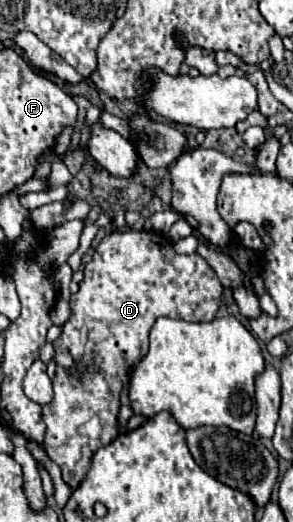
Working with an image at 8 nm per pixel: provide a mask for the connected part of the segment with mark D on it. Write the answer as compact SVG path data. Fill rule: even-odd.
M140 230L140 232L124 232L124 234L118 234L118 232L112 232L110 236L106 236L98 248L94 250L92 254L92 260L84 266L84 280L80 282L80 290L76 294L72 294L70 298L70 310L72 310L72 316L70 320L62 326L62 334L58 340L54 340L54 362L56 362L56 376L54 376L54 398L50 404L44 406L44 424L46 424L46 438L44 438L44 450L48 454L48 458L52 462L56 462L62 470L62 478L68 486L78 486L84 478L84 474L90 470L90 462L92 462L92 454L96 450L100 450L102 446L106 446L108 442L112 442L112 438L118 436L118 428L116 428L116 422L118 422L118 408L120 408L120 392L122 388L128 384L128 372L130 368L148 352L148 332L154 324L156 318L160 316L168 316L168 318L182 318L182 320L188 320L188 322L210 322L218 308L221 306L222 296L222 284L220 280L216 278L214 270L206 264L206 260L200 256L200 254L176 254L174 246L172 246L172 240L164 234L156 234L156 232L146 232L146 230Z

